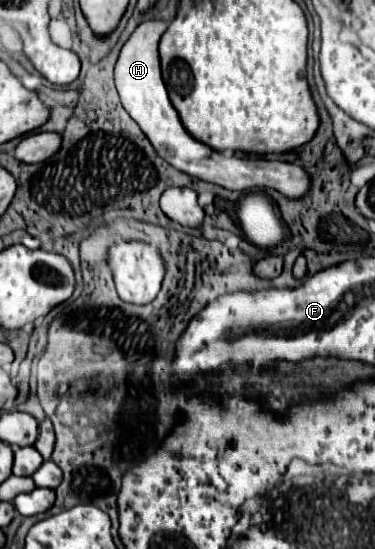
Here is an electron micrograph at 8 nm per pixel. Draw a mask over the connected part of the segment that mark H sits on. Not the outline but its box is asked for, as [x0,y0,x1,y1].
[115,20,309,198]

